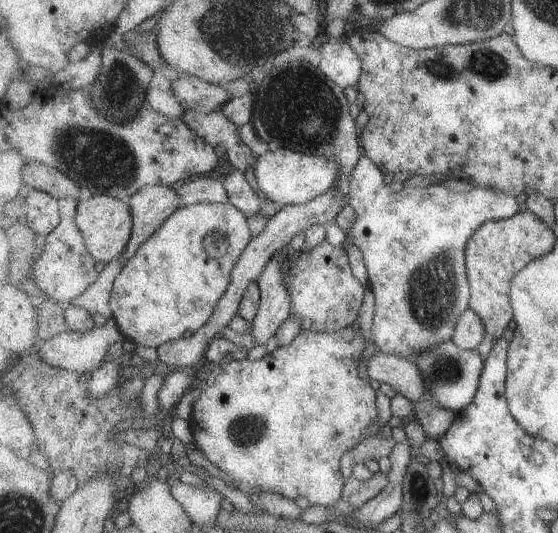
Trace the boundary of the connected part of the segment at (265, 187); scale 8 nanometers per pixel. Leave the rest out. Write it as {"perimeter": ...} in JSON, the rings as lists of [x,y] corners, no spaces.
{"perimeter":[[[285,148],[269,150],[258,157],[253,170],[260,192],[280,207],[309,203],[340,183],[335,158],[307,155]]]}

